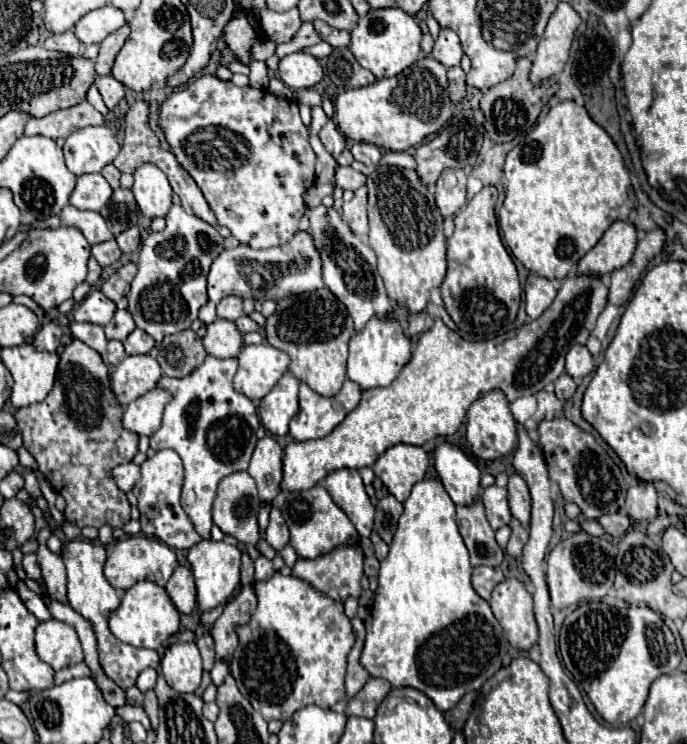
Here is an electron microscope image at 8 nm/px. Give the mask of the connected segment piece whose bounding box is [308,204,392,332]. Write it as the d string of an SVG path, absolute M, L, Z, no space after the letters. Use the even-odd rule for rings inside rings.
M320 204L310 210L308 218L310 218L308 234L312 236L312 242L316 242L316 250L320 250L324 284L348 308L354 320L354 328L360 332L372 316L384 318L392 310L392 302L386 296L386 288L378 274L376 254L372 252L372 248L362 244L362 240L352 234L348 224L334 208L326 208Z

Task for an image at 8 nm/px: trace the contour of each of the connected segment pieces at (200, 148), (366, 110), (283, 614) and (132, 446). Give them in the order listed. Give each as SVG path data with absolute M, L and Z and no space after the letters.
M200 76L186 88L174 90L162 104L160 126L176 160L202 190L218 226L226 226L242 246L258 250L290 242L300 218L306 214L304 194L314 184L316 164L316 154L308 142L308 130L300 120L296 100L276 98L262 88L240 88L216 76Z
M420 58L394 78L376 80L372 86L350 88L336 102L336 124L354 142L376 144L384 150L404 152L438 132L452 116L454 102L448 96L446 66L434 58Z
M276 572L270 580L264 580L264 582L256 582L256 594L258 594L258 608L256 612L252 614L250 622L242 628L238 628L238 636L240 636L240 644L232 656L232 676L240 688L240 692L250 700L250 704L254 706L256 712L262 714L264 720L280 720L280 722L286 722L296 710L308 706L308 704L316 704L320 708L332 708L336 702L340 702L346 694L344 690L344 676L346 676L346 658L354 646L354 632L352 632L352 626L350 626L350 620L348 616L344 614L344 606L342 602L336 602L324 594L320 594L318 590L314 590L308 582L296 578L296 576L282 576L280 572Z
M74 340L72 344L68 344L64 352L60 354L56 382L52 392L46 396L46 400L38 404L30 404L26 408L18 408L14 412L16 424L22 430L24 448L30 450L30 454L34 456L38 470L48 480L62 480L58 494L62 494L66 500L64 518L76 524L78 528L84 528L84 526L100 528L104 524L112 528L122 528L130 520L130 504L126 500L126 494L112 480L112 470L118 464L132 462L134 454L138 452L138 434L124 430L122 414L124 414L124 408L122 404L116 402L116 396L112 394L112 388L110 388L108 366L104 364L104 360L100 358L96 350L92 350L80 340Z

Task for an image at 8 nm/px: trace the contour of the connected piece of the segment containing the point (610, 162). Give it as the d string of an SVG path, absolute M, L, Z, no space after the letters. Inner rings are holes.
M574 100L552 106L546 118L540 120L534 130L508 152L504 176L506 198L498 212L498 224L504 240L526 270L532 270L548 280L566 278L572 266L596 246L614 220L628 220L636 204L630 174L620 150L608 132L590 118L586 108L578 106Z

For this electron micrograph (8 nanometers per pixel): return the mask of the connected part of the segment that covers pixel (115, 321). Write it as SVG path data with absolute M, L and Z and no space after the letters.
M116 310L112 320L104 326L104 334L108 340L124 342L134 328L136 328L136 324L132 322L132 316L128 314L128 310Z

